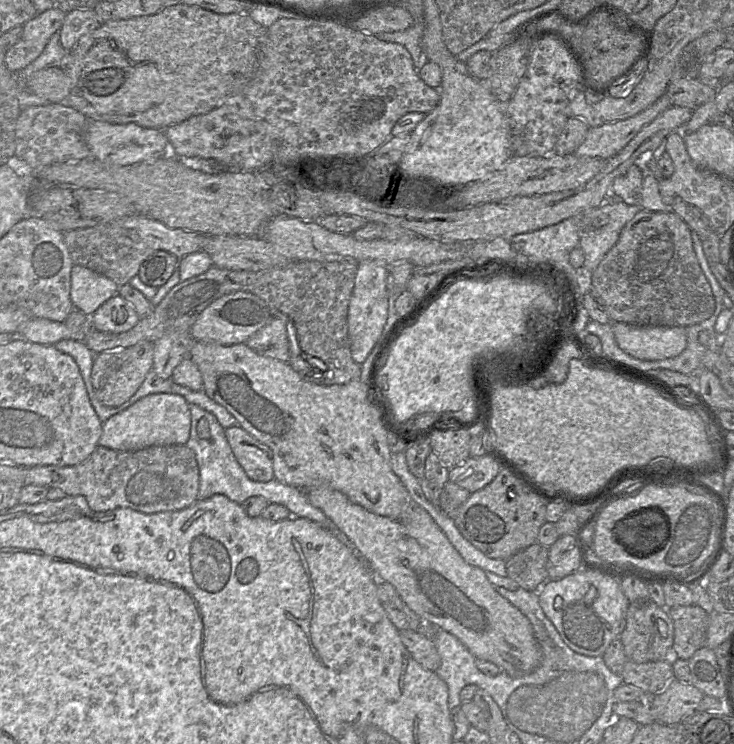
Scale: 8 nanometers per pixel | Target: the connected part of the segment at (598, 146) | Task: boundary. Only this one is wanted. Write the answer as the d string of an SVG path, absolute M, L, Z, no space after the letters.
M666 94L652 105L630 118L588 129L575 154L582 157L608 160L618 154L647 124L668 109L671 100Z

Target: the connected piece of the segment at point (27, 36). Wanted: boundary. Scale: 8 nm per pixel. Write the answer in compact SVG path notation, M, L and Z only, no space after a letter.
M55 6L25 23L20 39L5 54L7 69L19 73L36 60L52 35L60 30L65 16L66 12Z

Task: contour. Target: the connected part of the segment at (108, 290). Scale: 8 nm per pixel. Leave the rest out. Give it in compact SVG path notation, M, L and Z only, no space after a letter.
M73 265L70 300L73 306L90 317L97 308L116 295L119 286L110 278L86 267Z

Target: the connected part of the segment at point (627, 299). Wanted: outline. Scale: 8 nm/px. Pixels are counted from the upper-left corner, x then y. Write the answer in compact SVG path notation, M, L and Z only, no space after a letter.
M641 209L622 228L616 244L588 276L588 290L604 306L610 322L663 327L687 327L712 316L715 299L693 248L691 230L673 211Z

